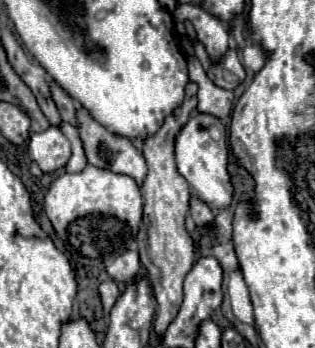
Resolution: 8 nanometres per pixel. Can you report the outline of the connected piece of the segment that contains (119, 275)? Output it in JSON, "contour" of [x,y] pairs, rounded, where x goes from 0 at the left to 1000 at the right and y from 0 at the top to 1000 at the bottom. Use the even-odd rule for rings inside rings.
{"contour":[[[397,721],[359,756],[346,756],[333,779],[346,784],[352,802],[410,813],[410,807],[422,807],[435,796],[441,773],[448,773],[448,756],[441,756],[435,721]]]}

